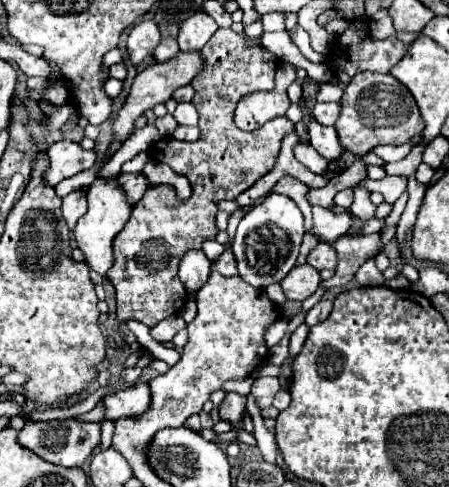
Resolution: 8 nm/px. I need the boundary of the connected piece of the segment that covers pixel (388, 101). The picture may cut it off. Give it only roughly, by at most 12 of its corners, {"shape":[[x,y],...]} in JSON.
{"shape":[[358,72],[336,122],[366,154],[424,130],[412,94],[390,74]]}

